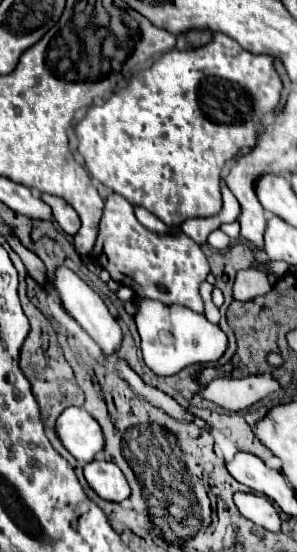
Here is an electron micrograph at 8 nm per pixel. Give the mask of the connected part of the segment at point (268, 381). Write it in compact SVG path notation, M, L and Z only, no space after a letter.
M270 374L248 376L248 378L216 378L204 390L202 396L220 404L226 410L238 412L246 410L252 404L264 400L280 388L278 380Z

